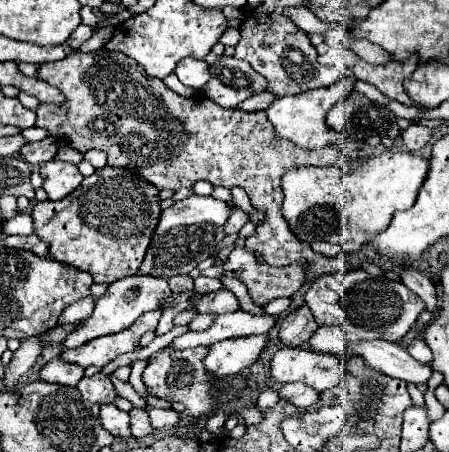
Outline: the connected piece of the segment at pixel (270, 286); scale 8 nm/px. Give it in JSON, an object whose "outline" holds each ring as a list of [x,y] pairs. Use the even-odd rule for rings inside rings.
{"outline":[[[237,246],[229,254],[224,264],[224,273],[227,276],[234,276],[240,279],[247,287],[251,299],[255,305],[265,307],[269,301],[277,297],[291,297],[295,291],[301,289],[301,285],[307,281],[307,271],[309,263],[305,259],[291,263],[287,267],[271,267],[267,263],[259,263],[253,252],[248,251],[244,246]],[[230,269],[235,269],[230,272]]]}

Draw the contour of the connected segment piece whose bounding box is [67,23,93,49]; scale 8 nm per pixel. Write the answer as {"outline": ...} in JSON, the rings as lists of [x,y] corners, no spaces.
{"outline":[[[81,23],[81,25],[71,33],[71,37],[69,37],[67,43],[69,43],[73,49],[77,49],[77,47],[81,47],[81,43],[85,43],[91,35],[93,35],[93,29]]]}

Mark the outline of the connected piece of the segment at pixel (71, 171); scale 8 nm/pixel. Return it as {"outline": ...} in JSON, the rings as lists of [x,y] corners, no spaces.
{"outline":[[[57,159],[41,165],[41,177],[45,179],[43,189],[47,191],[47,197],[51,201],[63,199],[73,189],[77,189],[79,183],[83,181],[83,175],[79,173],[77,165],[67,161],[57,161]]]}

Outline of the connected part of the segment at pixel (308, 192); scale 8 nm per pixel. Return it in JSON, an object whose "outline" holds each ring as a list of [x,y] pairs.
{"outline":[[[375,151],[369,159],[357,161],[351,165],[353,173],[343,175],[337,167],[295,167],[293,171],[287,171],[281,179],[281,189],[285,193],[285,201],[281,205],[283,219],[289,223],[291,231],[299,241],[313,243],[313,241],[331,241],[341,247],[345,255],[357,253],[373,235],[385,231],[389,227],[391,217],[395,211],[413,207],[417,199],[417,191],[425,181],[425,173],[429,173],[429,159],[423,159],[419,153],[399,153],[393,151]]]}

